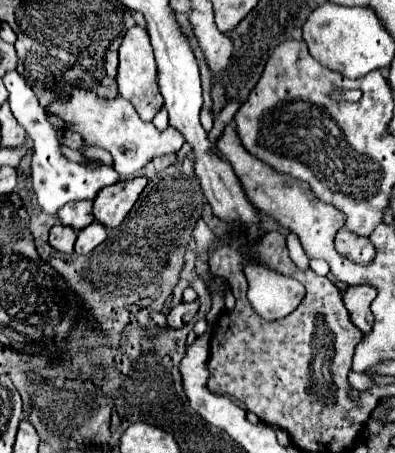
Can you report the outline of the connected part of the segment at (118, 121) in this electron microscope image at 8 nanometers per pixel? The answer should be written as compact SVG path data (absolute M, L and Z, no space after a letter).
M74 88L72 96L68 100L64 100L64 102L56 100L54 104L50 104L50 112L64 118L66 122L70 122L72 124L70 128L74 132L80 132L84 136L84 140L88 140L88 144L108 150L114 158L114 170L122 178L130 178L156 156L178 152L180 146L184 144L184 136L180 136L180 132L176 132L176 128L168 126L164 132L158 132L152 122L140 120L136 110L122 96L110 100L110 104L106 104L106 102L108 100L100 100L96 94L92 94L88 90Z

